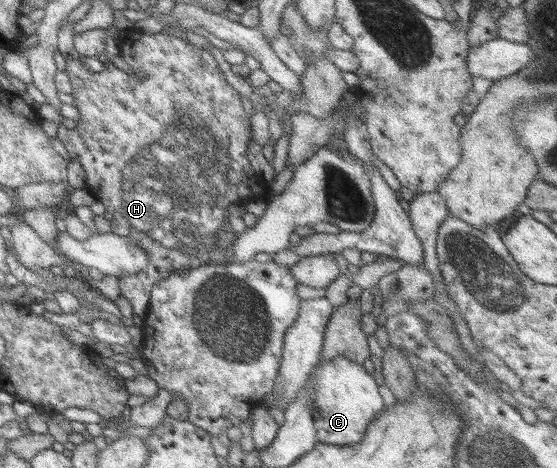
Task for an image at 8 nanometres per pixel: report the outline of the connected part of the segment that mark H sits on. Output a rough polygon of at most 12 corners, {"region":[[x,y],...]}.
{"region":[[137,27],[130,75],[64,60],[80,120],[56,138],[143,318],[174,271],[231,260],[248,163],[210,52]]}

